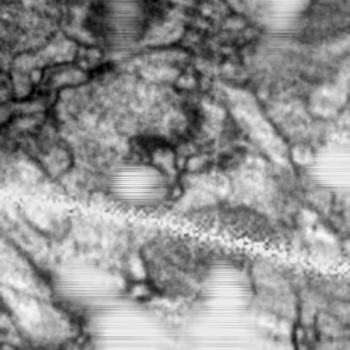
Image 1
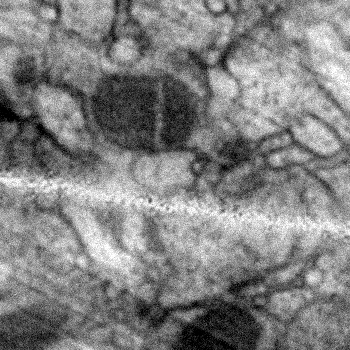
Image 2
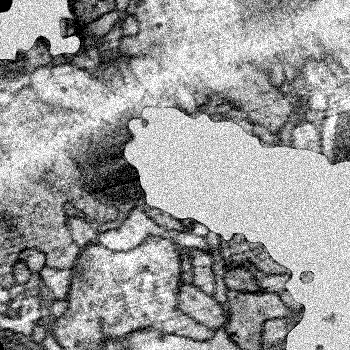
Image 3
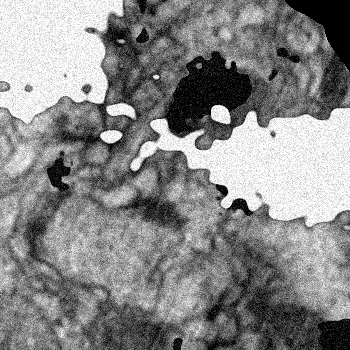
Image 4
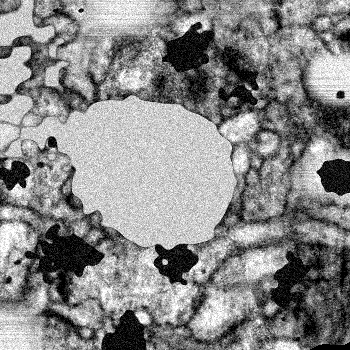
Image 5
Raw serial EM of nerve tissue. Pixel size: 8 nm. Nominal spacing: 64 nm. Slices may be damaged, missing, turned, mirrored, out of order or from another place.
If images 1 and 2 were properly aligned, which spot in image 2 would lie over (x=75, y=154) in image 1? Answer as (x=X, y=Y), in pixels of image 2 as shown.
(x=299, y=205)

